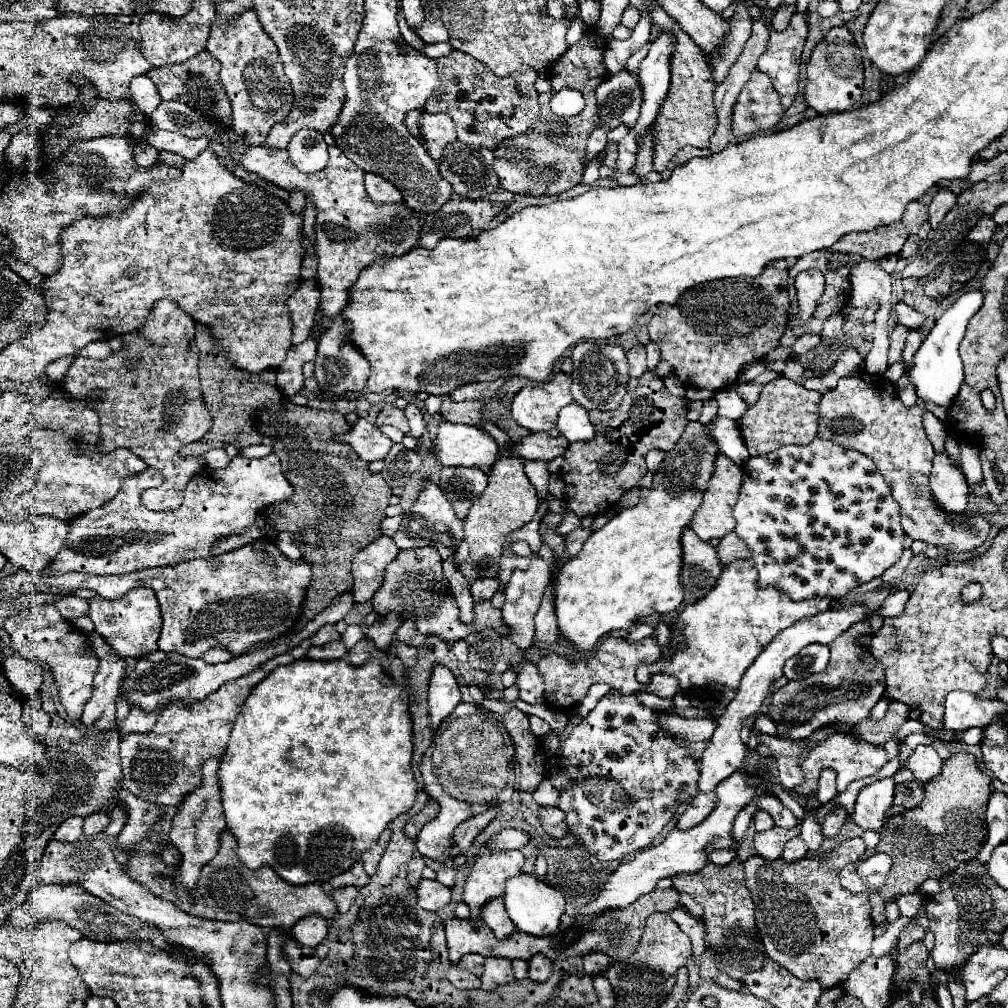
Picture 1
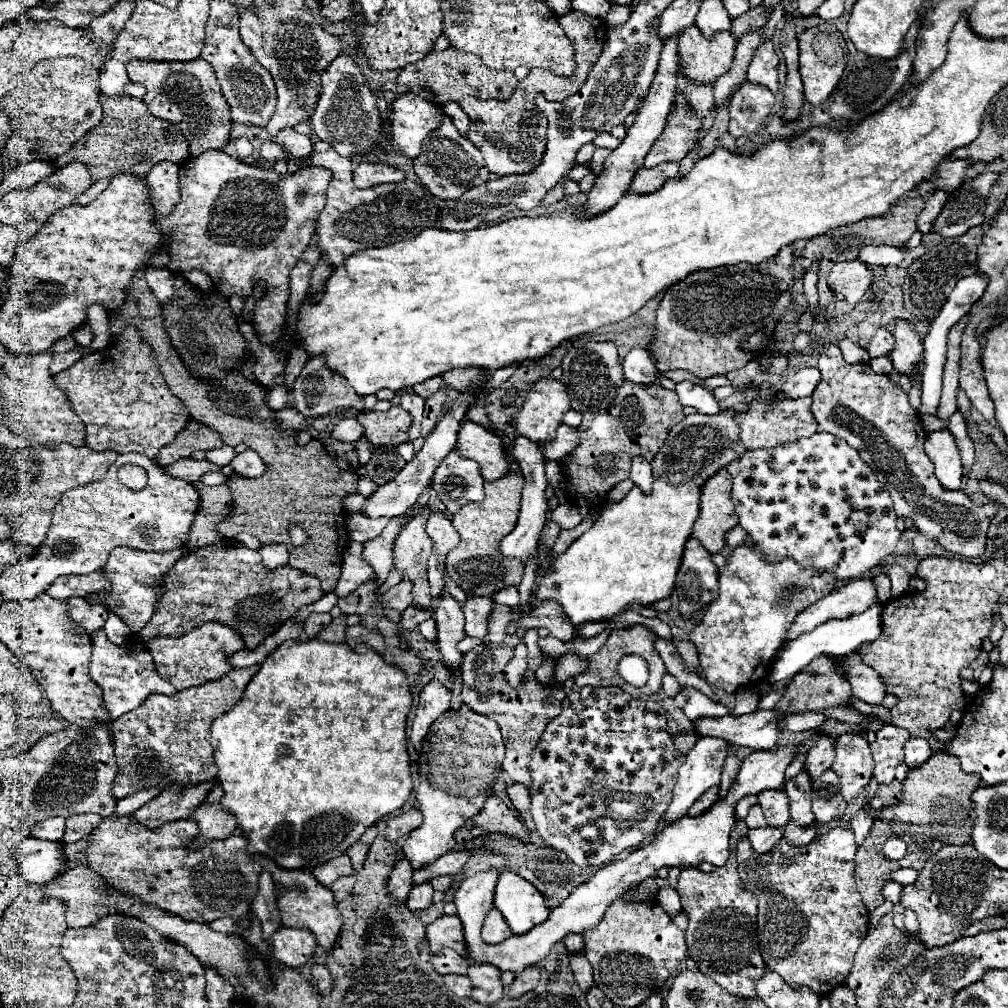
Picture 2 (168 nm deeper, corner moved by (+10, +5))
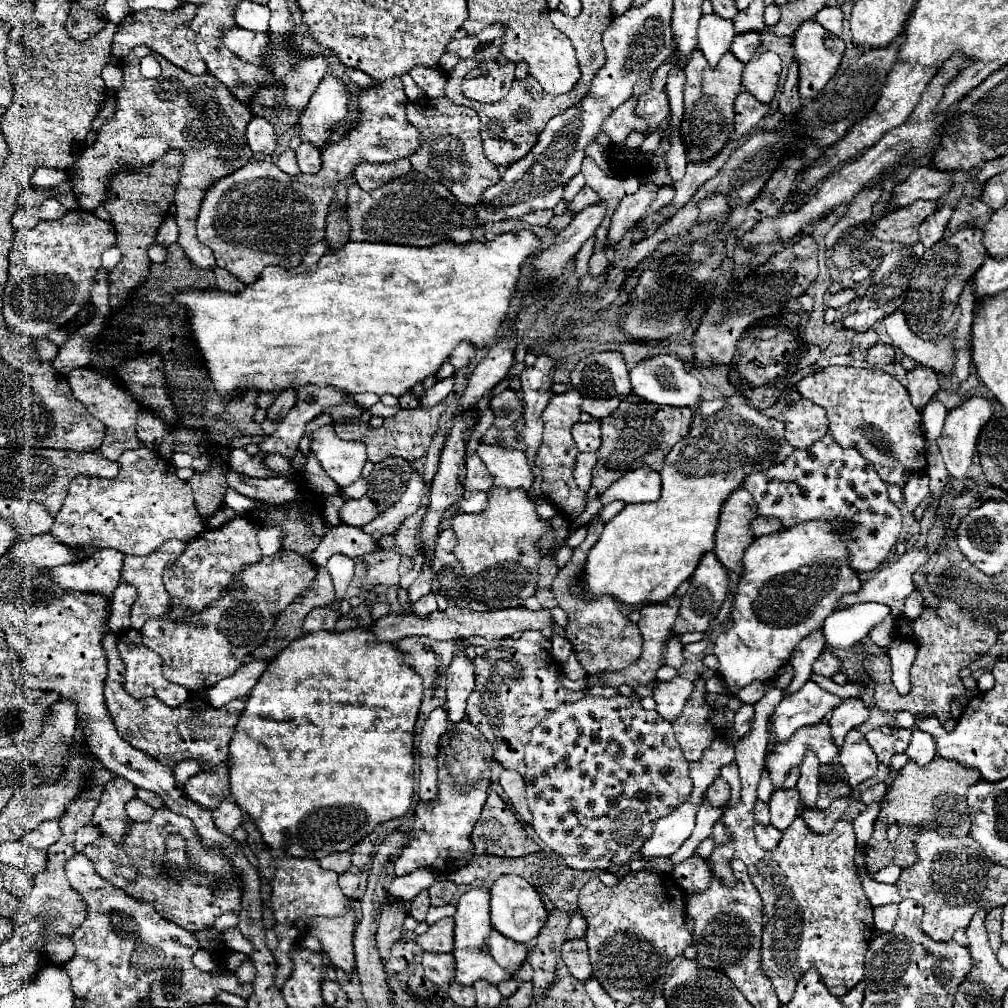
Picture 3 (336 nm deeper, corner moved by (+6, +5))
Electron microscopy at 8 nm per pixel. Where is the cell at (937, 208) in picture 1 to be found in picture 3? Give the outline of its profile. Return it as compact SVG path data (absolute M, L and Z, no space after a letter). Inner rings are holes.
M942 204L932 216L928 216L928 220L924 220L924 222L920 224L920 228L918 228L918 232L920 232L920 242L922 242L926 248L930 248L932 244L936 244L936 242L942 238L944 230L946 230L950 218L952 218L952 212L954 212L954 210L952 210L948 204Z

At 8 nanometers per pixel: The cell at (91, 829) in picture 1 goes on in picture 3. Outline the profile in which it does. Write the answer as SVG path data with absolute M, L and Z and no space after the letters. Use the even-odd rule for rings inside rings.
M84 826L84 828L76 830L76 840L74 840L74 850L76 850L76 852L82 852L82 848L84 848L86 844L94 842L94 840L96 840L98 836L100 836L100 832L98 832L98 828L94 828L94 826Z

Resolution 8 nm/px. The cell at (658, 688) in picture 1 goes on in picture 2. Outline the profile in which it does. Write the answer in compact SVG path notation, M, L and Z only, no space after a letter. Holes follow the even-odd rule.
M636 624L636 626L632 626L632 628L626 628L626 630L614 630L614 632L608 636L606 644L590 658L590 670L584 672L584 674L580 674L580 676L576 676L576 684L574 684L572 690L580 690L582 686L588 686L588 684L590 684L590 686L622 686L622 688L624 688L630 696L634 696L634 698L642 698L642 696L656 694L656 692L662 688L662 678L664 678L664 674L666 674L666 666L664 666L660 654L656 652L656 648L654 648L654 642L656 642L656 634L654 634L652 630L648 630L646 626L640 626L640 624ZM626 654L638 654L638 656L642 656L642 658L648 662L648 670L650 670L648 686L636 688L636 686L630 686L630 684L626 684L626 682L622 680L622 676L618 674L618 664L620 664L620 660L622 660Z

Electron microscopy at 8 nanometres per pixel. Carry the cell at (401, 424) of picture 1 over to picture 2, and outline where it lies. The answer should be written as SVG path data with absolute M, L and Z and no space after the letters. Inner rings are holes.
M392 406L388 412L360 412L358 420L366 428L366 440L374 448L410 442L408 428L412 424L412 416L402 406Z

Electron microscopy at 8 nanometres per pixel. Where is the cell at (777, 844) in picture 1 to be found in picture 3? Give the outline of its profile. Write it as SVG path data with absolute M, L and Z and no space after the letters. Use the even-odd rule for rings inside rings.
M754 824L754 834L756 834L756 842L760 848L764 850L772 850L778 842L780 842L780 836L782 832L774 826L760 826L760 824Z

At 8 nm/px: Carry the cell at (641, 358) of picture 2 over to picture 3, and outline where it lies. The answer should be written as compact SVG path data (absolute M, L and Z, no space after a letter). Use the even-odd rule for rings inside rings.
M658 354L658 356L648 356L640 360L632 370L630 370L630 382L632 382L632 392L638 394L644 400L650 400L654 404L670 404L670 406L694 406L702 402L702 390L704 386L700 380L684 368L684 362L674 356L674 354Z

